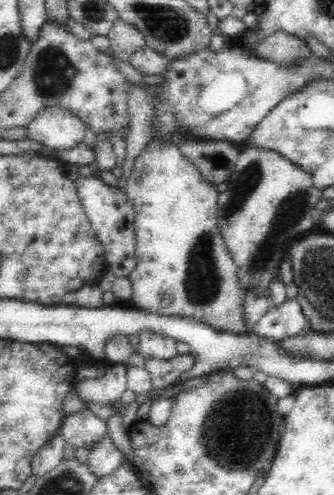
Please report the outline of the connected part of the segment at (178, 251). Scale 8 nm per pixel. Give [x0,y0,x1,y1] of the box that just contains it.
[124,140,253,335]

